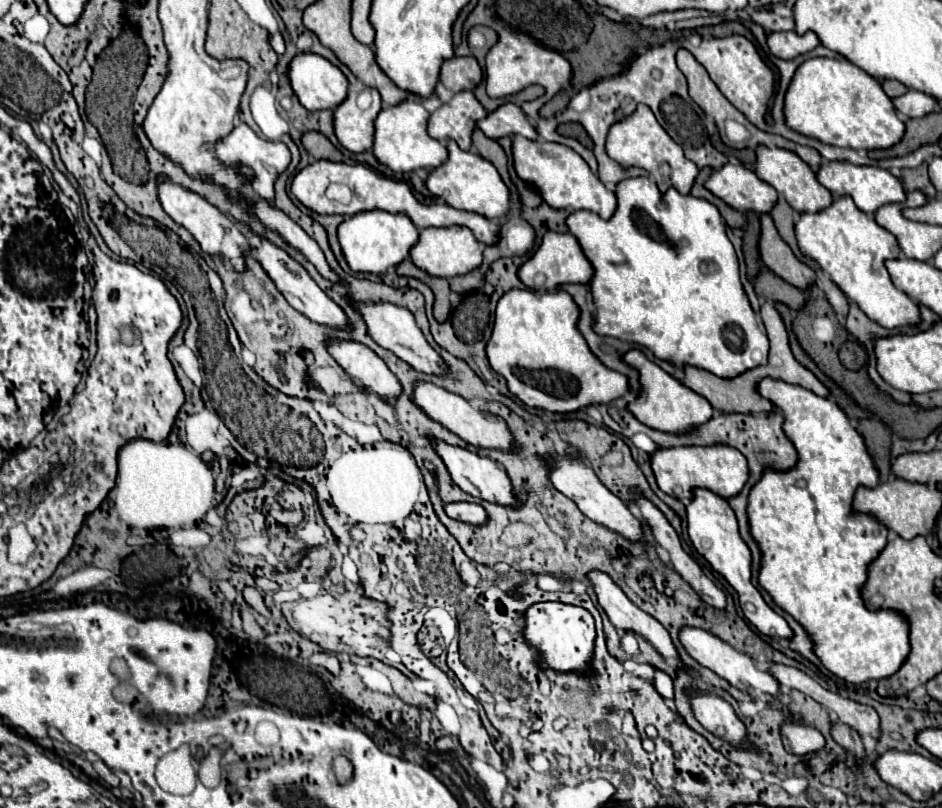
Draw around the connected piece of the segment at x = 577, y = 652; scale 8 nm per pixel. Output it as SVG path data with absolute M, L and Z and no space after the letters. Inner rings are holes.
M540 602L534 604L526 612L526 628L524 638L536 650L540 650L540 664L542 668L552 668L556 672L580 672L586 674L588 662L594 650L594 618L588 610L580 606L570 606L562 602Z

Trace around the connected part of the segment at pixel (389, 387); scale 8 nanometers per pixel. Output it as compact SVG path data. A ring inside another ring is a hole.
M328 338L328 352L332 358L358 380L360 386L372 390L384 400L392 400L400 394L398 378L388 370L384 360L368 346L354 340Z

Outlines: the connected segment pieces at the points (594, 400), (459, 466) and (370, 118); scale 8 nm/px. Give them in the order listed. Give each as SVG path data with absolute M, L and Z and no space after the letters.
M514 288L498 300L494 332L486 346L488 360L492 370L506 378L508 390L526 406L570 414L592 404L612 402L628 394L628 378L616 370L610 370L598 360L596 354L592 354L588 344L584 344L584 336L580 336L580 330L576 328L576 320L580 320L580 308L576 308L576 302L564 290L540 294L528 288Z
M430 438L432 442L432 448L436 450L436 454L442 458L442 462L446 464L452 480L468 494L476 496L476 498L482 498L482 500L488 500L488 502L496 502L496 504L502 504L502 506L514 506L514 504L524 504L524 494L520 496L514 496L512 494L512 484L510 484L510 478L506 474L506 470L490 460L490 458L484 458L472 450L466 450L466 448L460 448L460 446L452 446L452 444L446 444L438 438Z
M352 92L346 102L336 108L334 130L338 140L350 152L370 150L374 144L374 120L382 110L382 98L378 92L370 92L372 104L368 108L358 106L358 94Z

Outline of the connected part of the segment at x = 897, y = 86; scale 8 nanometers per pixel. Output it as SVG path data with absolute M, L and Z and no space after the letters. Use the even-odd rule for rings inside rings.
M886 80L886 82L882 84L882 88L884 88L884 92L886 92L890 98L902 96L902 94L908 90L904 84L900 84L900 82L896 82L896 80Z

